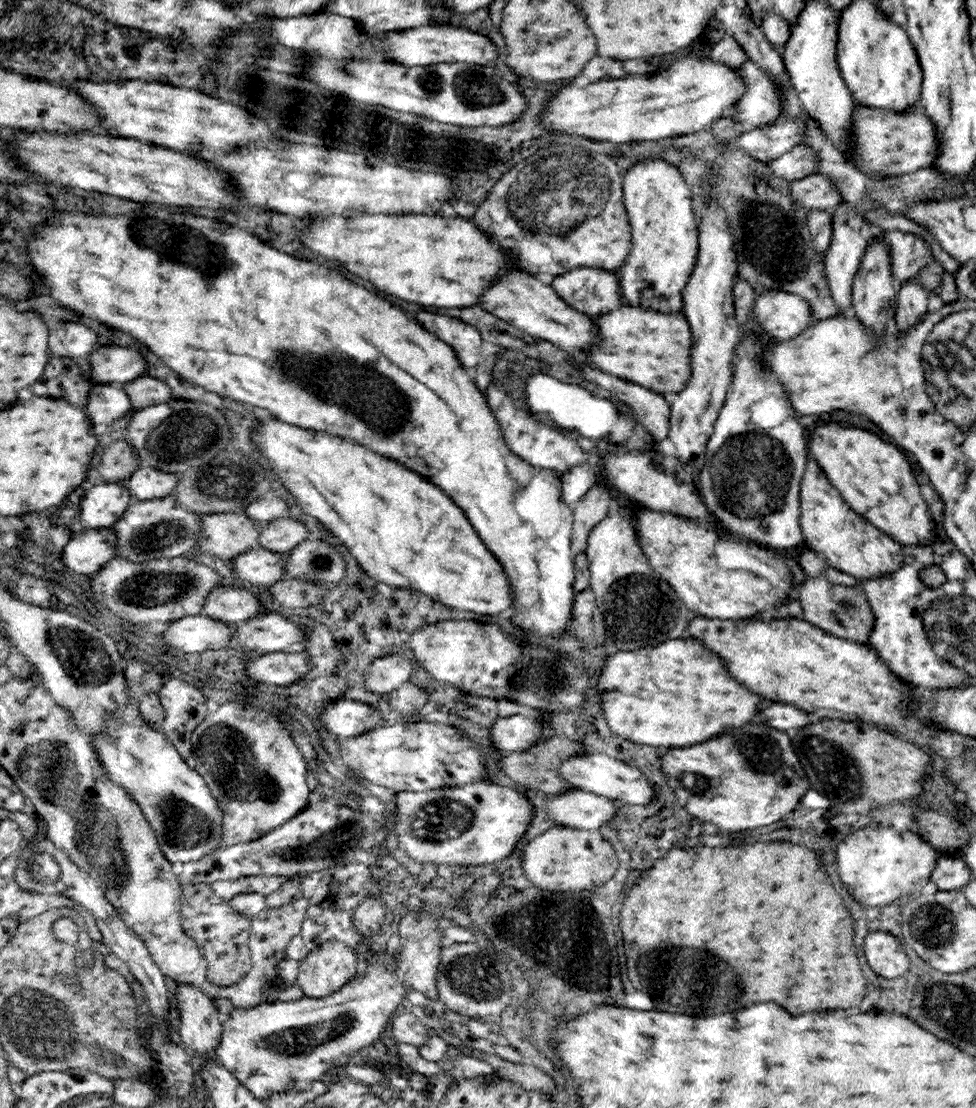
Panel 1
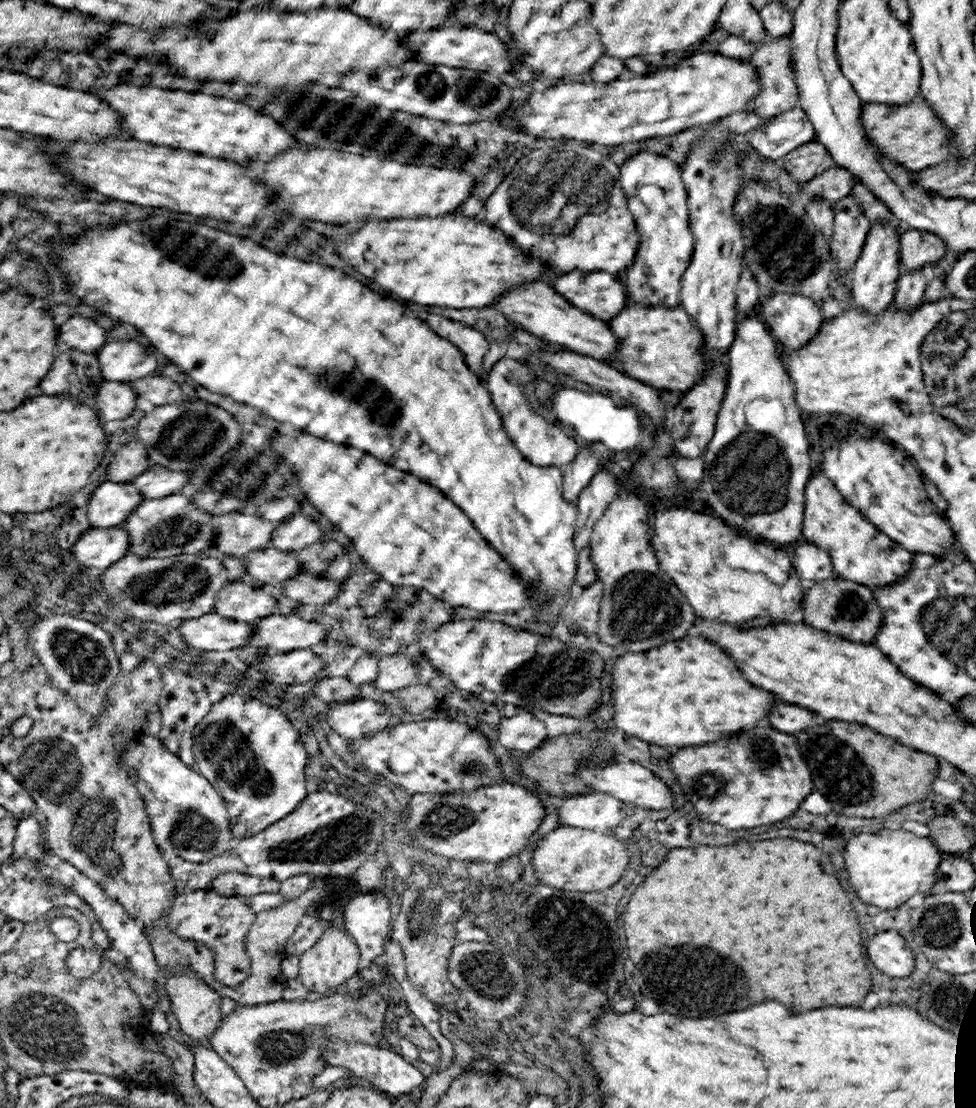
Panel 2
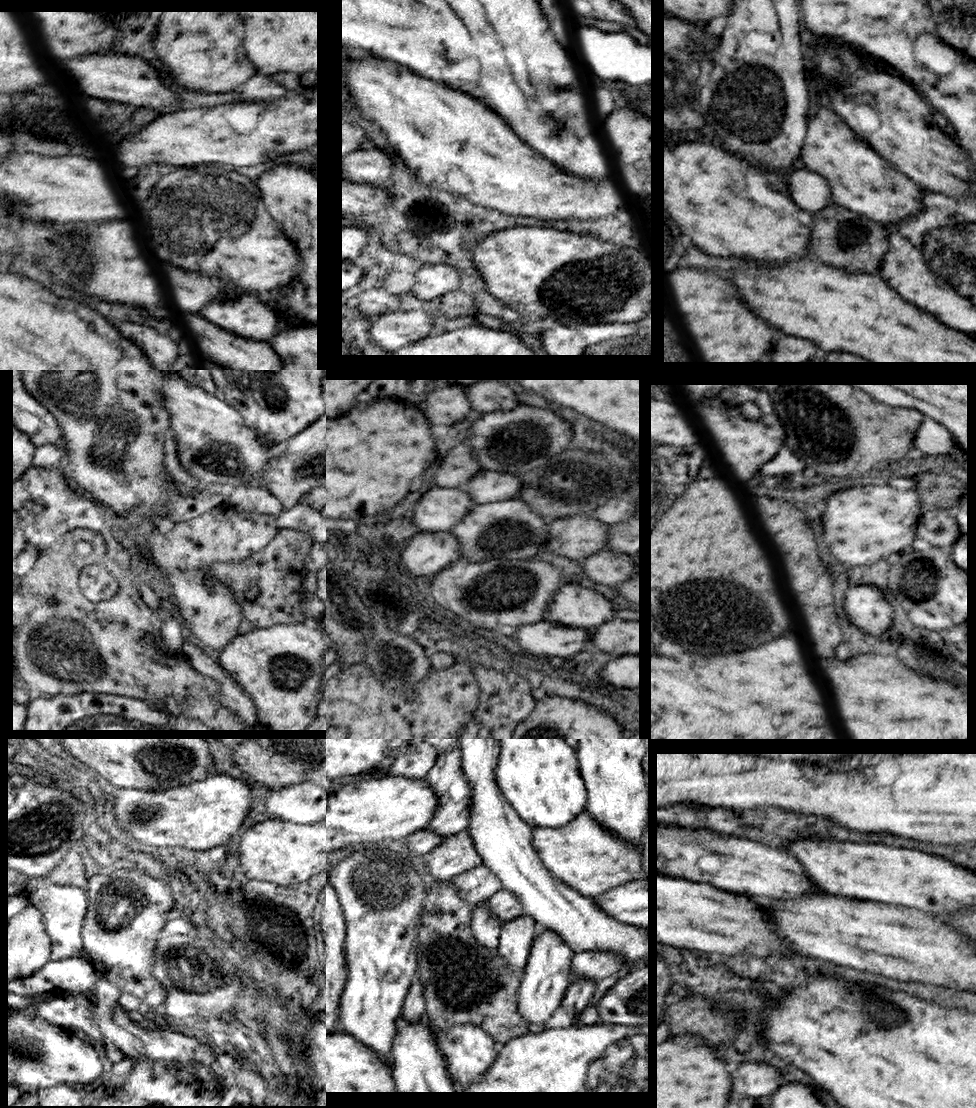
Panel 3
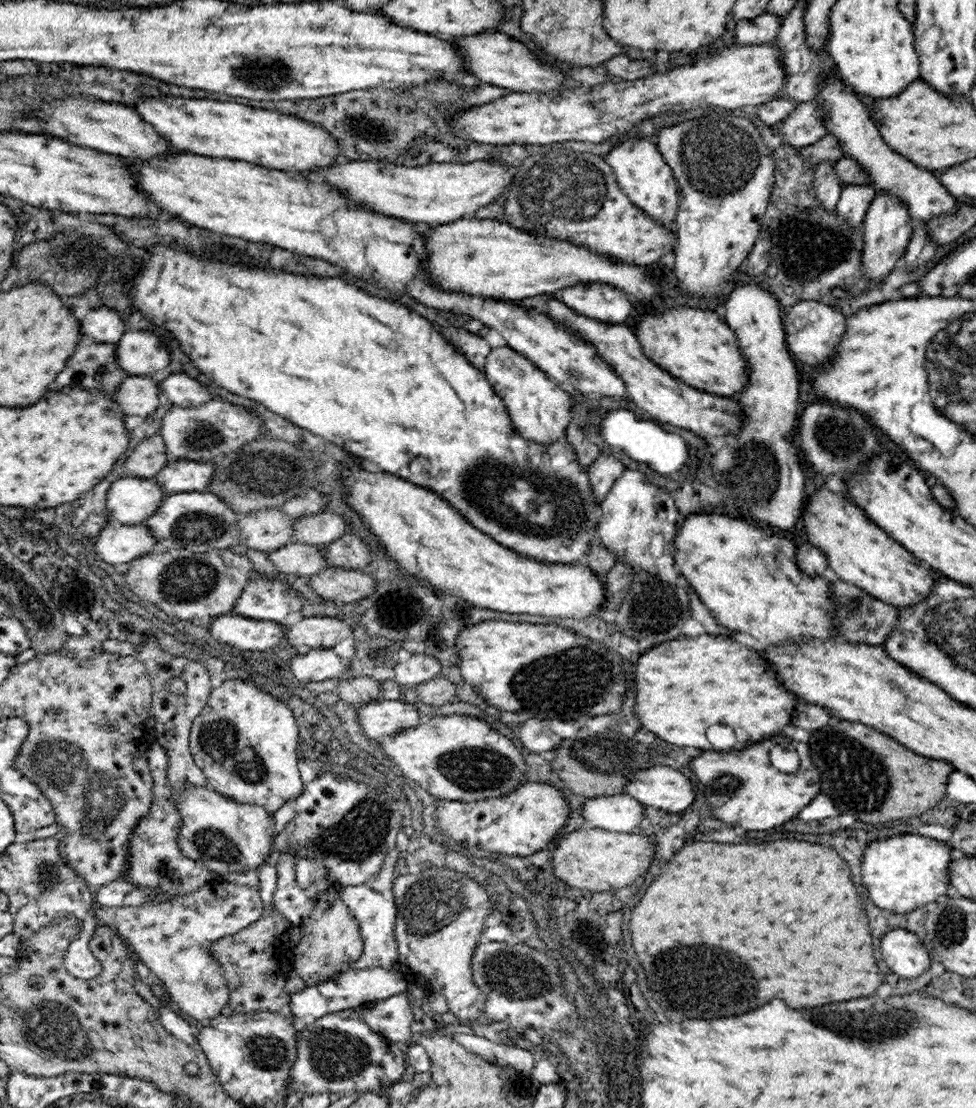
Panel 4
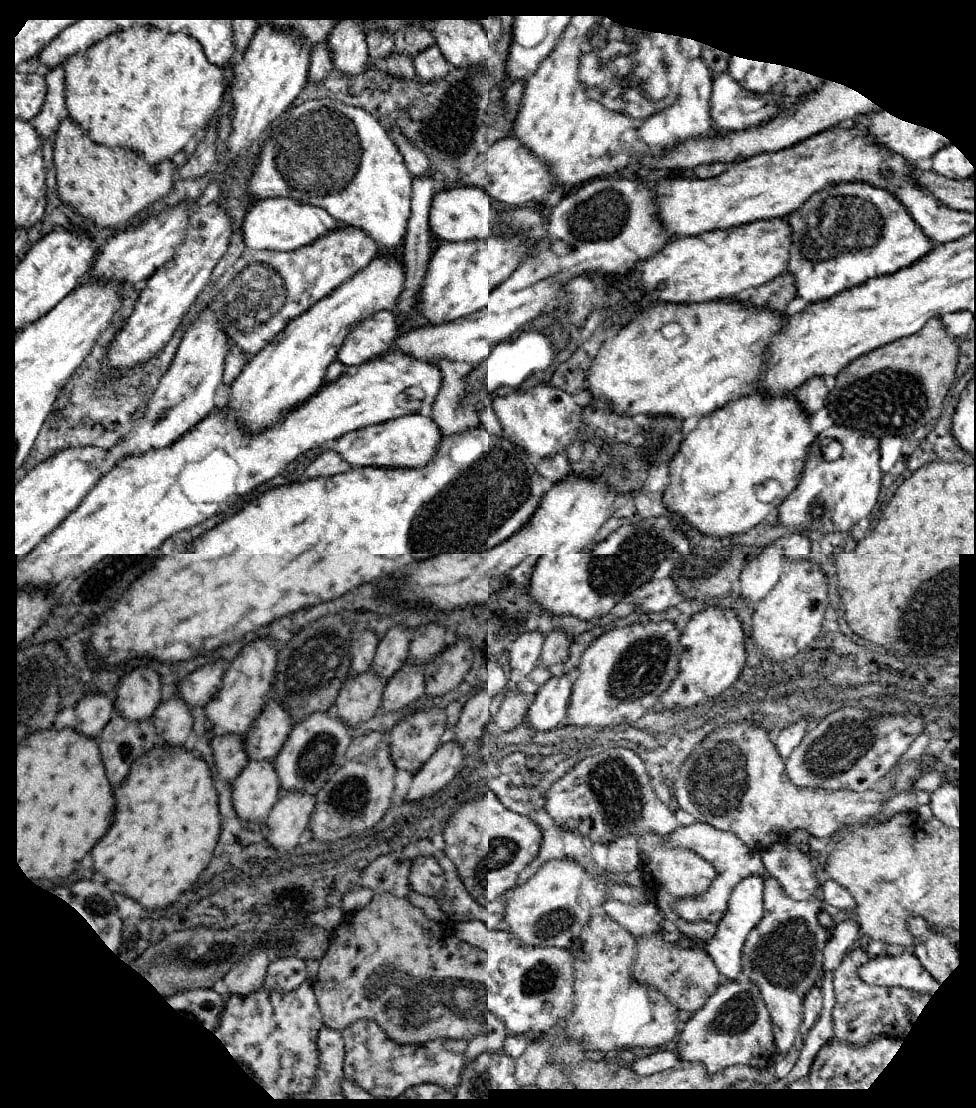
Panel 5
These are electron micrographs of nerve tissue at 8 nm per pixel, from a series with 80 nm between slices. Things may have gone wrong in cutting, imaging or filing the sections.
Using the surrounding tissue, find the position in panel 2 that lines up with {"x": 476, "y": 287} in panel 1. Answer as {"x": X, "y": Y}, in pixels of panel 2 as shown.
{"x": 476, "y": 287}

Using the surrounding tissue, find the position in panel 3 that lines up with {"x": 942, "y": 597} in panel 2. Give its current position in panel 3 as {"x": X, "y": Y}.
{"x": 944, "y": 225}

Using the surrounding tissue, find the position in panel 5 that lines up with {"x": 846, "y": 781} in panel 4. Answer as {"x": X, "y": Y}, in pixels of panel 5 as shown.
{"x": 880, "y": 415}

